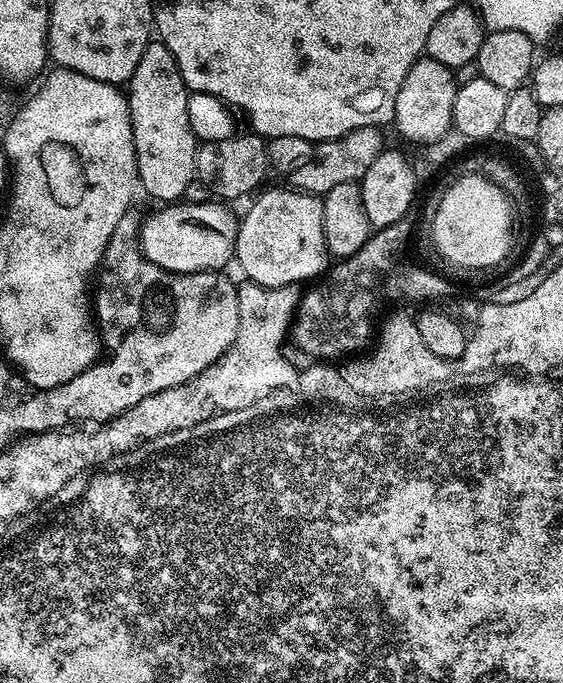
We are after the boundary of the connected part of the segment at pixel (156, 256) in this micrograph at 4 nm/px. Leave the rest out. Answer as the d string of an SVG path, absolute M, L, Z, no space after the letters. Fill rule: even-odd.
M172 202L161 212L153 216L144 216L140 226L140 249L144 257L154 262L159 268L165 268L167 272L212 272L223 266L227 260L233 259L236 250L237 217L232 217L220 202L207 204L189 204L187 202Z

